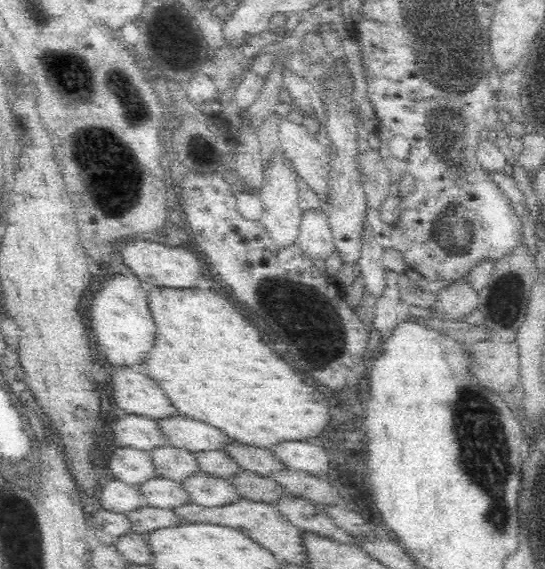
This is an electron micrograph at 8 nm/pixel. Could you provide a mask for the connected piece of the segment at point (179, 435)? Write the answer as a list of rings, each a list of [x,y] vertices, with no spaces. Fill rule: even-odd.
[[[181,415],[169,420],[158,420],[171,446],[192,452],[228,451],[232,437],[222,429]]]

